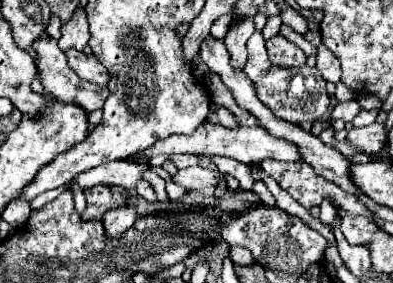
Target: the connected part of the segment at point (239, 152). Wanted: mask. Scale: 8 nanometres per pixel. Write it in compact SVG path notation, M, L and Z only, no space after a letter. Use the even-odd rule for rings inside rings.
M207 123L201 125L201 129L195 129L191 135L173 135L173 137L165 137L165 141L157 141L153 143L149 149L135 153L131 159L149 159L155 155L175 155L175 153L193 153L193 155L223 155L223 157L231 157L237 159L241 163L261 163L263 159L277 159L277 161L299 161L297 157L297 149L293 149L293 145L289 145L287 141L277 141L275 137L269 137L269 133L265 129L261 129L259 125L255 127L235 127L235 129L227 129L223 125ZM195 151L213 151L213 153L195 153Z

